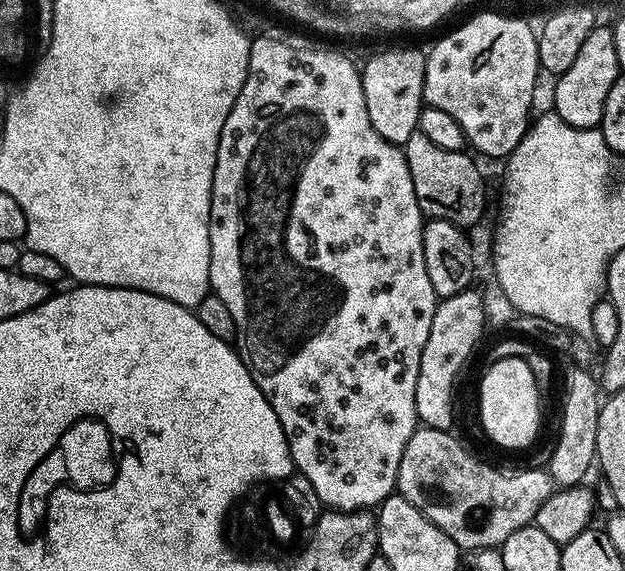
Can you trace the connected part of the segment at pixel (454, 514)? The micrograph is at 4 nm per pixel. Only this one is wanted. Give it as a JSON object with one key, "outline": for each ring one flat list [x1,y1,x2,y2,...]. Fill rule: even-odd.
{"outline":[[424,425,418,426,417,430,411,433,411,439,407,441,407,447,403,449,403,457,399,460,399,473,397,474,396,494,402,495,407,501,411,501,411,505,415,505,415,509,419,509,419,513,423,513,423,517,427,517,435,525,439,525,439,529,443,529,451,537,451,541,455,541,458,547,466,552,472,553,480,551,482,547,500,548,503,541,507,541,507,537,511,537,511,533,515,533,515,529,523,529,530,526,536,520,539,509,543,505,543,501,547,501,547,497,551,497,555,490,553,478,550,477,548,470,541,471,500,471,497,467,492,467,489,463,484,463,481,459,476,459,459,440,449,431,440,431,434,427]]}

